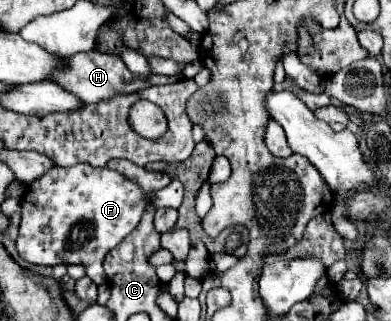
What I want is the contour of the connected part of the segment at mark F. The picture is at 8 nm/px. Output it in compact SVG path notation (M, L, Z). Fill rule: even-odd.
M77 164L73 168L59 168L55 166L45 174L45 178L37 178L37 182L27 186L27 192L21 196L21 208L23 208L23 220L21 220L21 232L17 238L17 252L19 256L35 266L57 266L57 264L81 264L85 266L85 274L99 286L105 282L103 272L103 260L109 250L113 250L129 232L133 232L147 210L147 204L155 210L159 208L179 208L183 200L183 186L177 182L177 178L151 194L145 194L141 186L127 180L123 174L109 170L109 168L93 168L85 164Z

